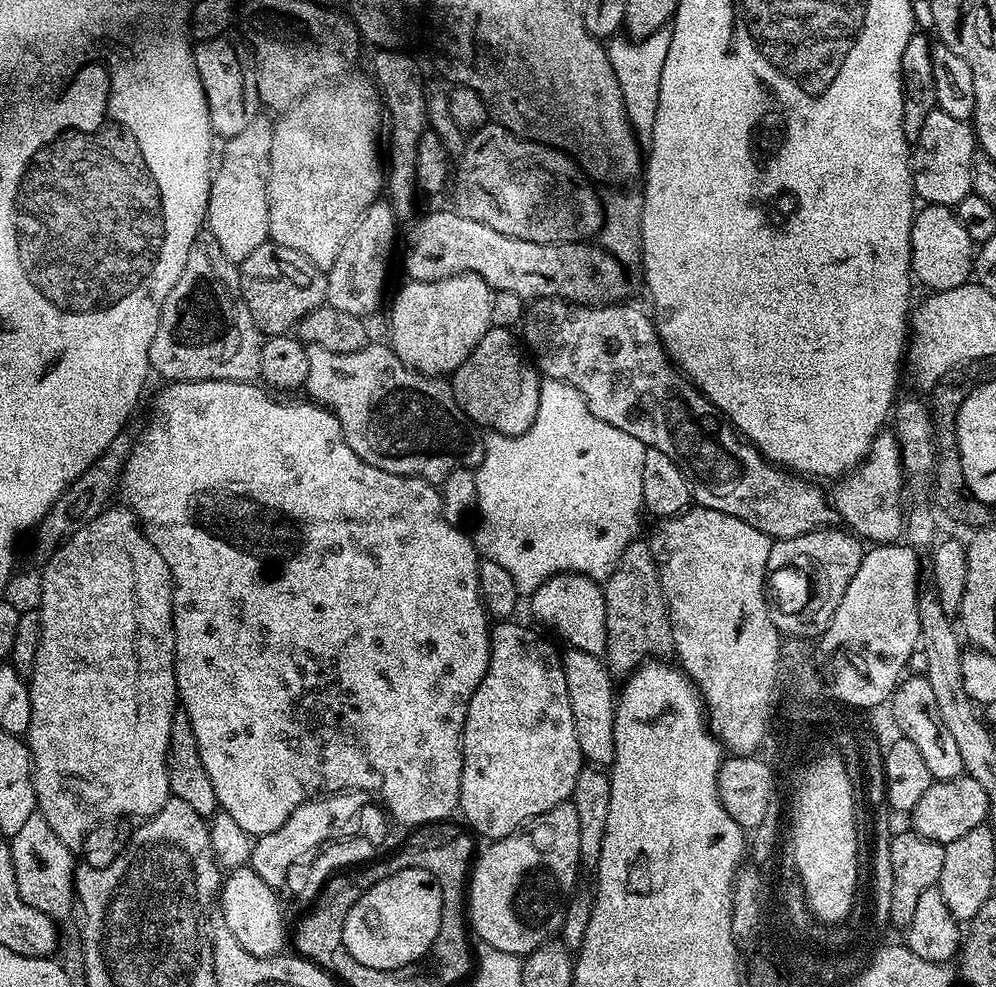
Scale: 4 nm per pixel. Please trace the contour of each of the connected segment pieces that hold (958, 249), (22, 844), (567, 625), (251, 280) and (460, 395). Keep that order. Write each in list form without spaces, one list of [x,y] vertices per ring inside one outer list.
[[[925,205],[913,217],[911,266],[915,279],[931,291],[945,292],[969,281],[974,262],[974,242],[947,205]]]
[[[38,810],[29,817],[29,821],[25,821],[25,825],[18,833],[9,839],[9,848],[20,900],[53,919],[62,919],[62,916],[74,908],[76,902],[74,881],[76,864],[72,858],[73,851],[54,834],[50,824]]]
[[[558,573],[531,593],[529,600],[533,614],[566,640],[569,647],[599,657],[605,653],[605,598],[597,581],[576,573]]]
[[[267,243],[258,246],[250,258],[239,261],[240,296],[246,302],[254,322],[265,337],[291,333],[307,312],[321,307],[328,294],[328,278],[321,269],[315,268],[298,250],[290,250],[281,244]]]
[[[489,328],[482,342],[478,342],[476,349],[468,355],[466,362],[462,362],[450,376],[452,393],[465,417],[473,425],[481,424],[488,428],[484,430],[491,430],[501,436],[521,436],[530,430],[538,414],[541,377],[526,359],[518,340],[516,345],[512,335],[507,328]]]

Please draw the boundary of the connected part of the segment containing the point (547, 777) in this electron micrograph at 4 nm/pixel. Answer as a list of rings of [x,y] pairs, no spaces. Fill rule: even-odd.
[[[500,622],[491,629],[488,669],[478,690],[474,690],[470,698],[462,738],[464,761],[458,808],[461,813],[464,811],[469,826],[473,828],[471,831],[477,837],[485,836],[488,842],[506,838],[536,816],[565,803],[571,797],[582,767],[561,653],[556,653],[534,629],[512,623],[516,622]]]

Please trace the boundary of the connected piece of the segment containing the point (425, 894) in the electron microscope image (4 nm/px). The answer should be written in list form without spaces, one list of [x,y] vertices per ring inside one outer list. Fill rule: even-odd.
[[[400,866],[390,878],[382,878],[346,914],[342,945],[362,966],[394,970],[424,959],[432,950],[442,922],[442,890],[425,868]]]

